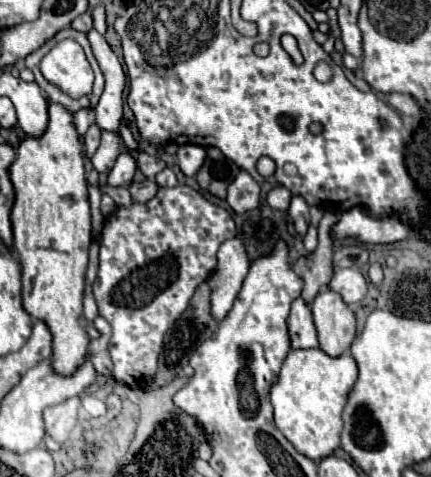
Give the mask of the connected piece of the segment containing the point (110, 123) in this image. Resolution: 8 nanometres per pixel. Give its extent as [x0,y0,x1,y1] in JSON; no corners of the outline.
[87,30,127,132]

